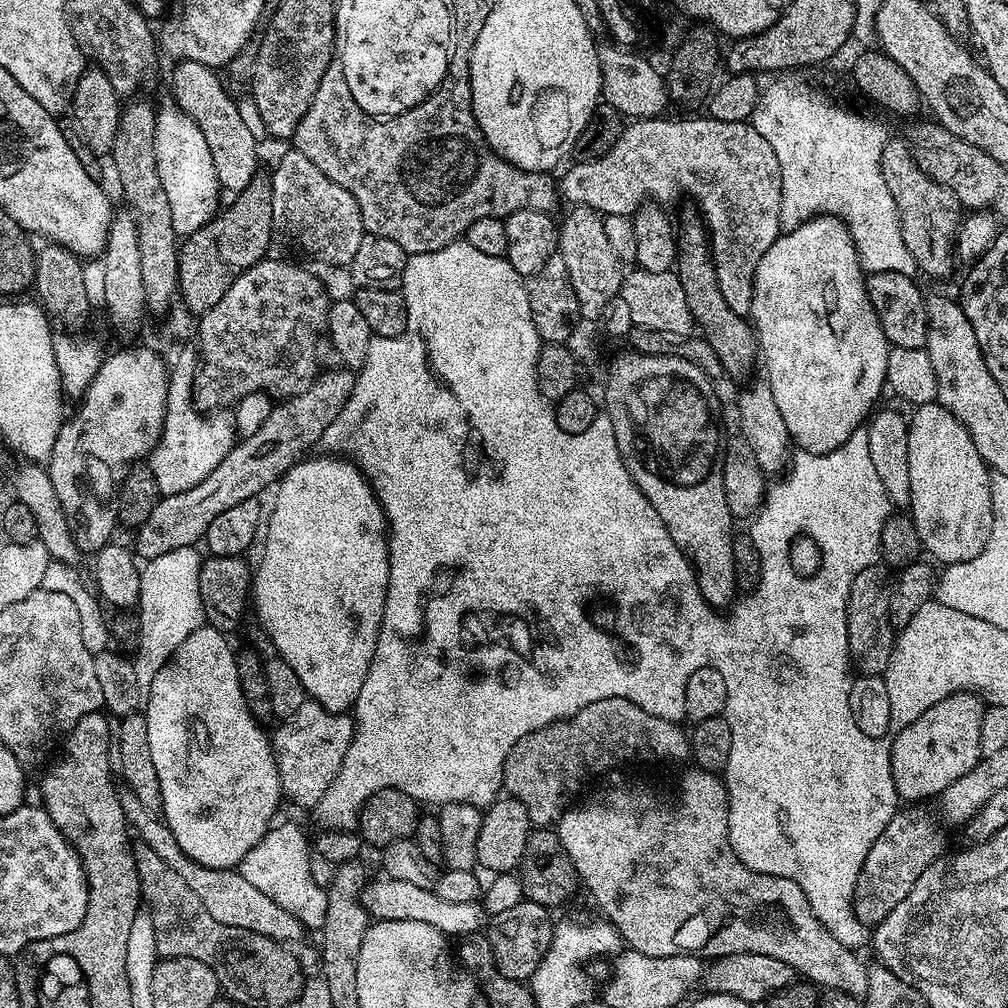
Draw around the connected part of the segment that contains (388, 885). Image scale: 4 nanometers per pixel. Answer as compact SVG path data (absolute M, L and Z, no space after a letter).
M390 879L369 881L365 885L361 900L371 919L384 921L418 921L434 926L444 935L463 938L479 933L486 922L486 913L481 903L450 902L433 889L411 885L410 882Z

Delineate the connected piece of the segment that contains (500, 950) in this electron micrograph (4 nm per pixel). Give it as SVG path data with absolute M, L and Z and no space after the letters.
M523 899L518 906L502 908L498 915L491 917L486 935L494 950L494 962L506 978L528 982L541 971L540 963L552 948L552 916L553 913L538 902Z

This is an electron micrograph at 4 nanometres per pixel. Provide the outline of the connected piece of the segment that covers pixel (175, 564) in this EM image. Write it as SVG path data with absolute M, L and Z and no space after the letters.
M194 546L178 547L160 554L157 558L145 561L139 578L139 646L135 649L132 661L138 686L146 692L165 662L194 632L202 628L207 620L199 593L198 574L203 564L202 556Z

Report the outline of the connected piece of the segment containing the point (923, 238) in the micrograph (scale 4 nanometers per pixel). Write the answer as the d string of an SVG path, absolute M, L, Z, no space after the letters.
M889 138L882 146L880 165L882 178L886 178L886 186L890 186L890 194L894 194L898 206L902 239L910 254L914 254L917 269L928 276L950 275L958 229L962 224L962 205L956 201L956 195L920 169L907 139Z

